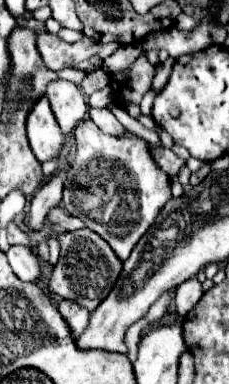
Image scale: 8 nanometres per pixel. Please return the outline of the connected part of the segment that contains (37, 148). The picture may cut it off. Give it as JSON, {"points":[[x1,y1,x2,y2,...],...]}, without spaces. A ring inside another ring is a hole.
{"points":[[45,96,35,102,33,110,27,116,27,136,33,154,41,164,59,158,65,146,65,136,59,130,59,124,53,118,53,112]]}

